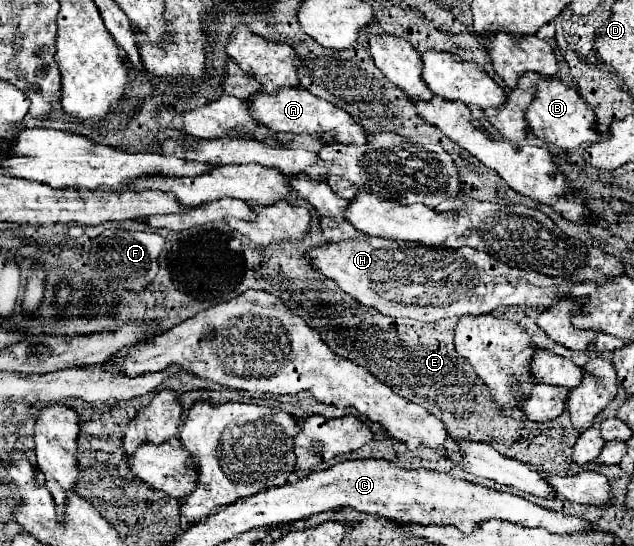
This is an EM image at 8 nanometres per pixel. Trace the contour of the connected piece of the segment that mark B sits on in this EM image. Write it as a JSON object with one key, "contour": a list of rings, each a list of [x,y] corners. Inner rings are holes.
{"contour":[[[557,76],[537,80],[535,88],[537,94],[525,112],[525,120],[537,138],[541,138],[547,144],[555,144],[563,150],[589,146],[601,140],[601,136],[595,132],[595,114],[575,88],[567,86]]]}

